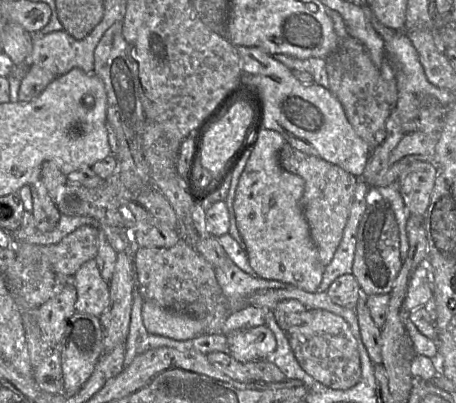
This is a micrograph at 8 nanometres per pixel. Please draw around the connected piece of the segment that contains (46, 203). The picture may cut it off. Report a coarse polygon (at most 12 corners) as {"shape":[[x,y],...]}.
{"shape":[[41,178],[29,186],[35,228],[50,232],[61,213]]}

